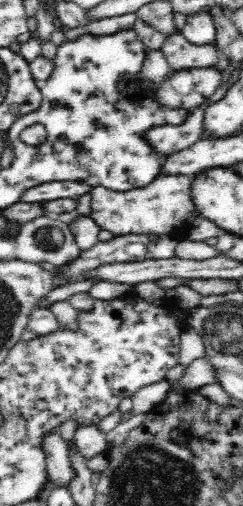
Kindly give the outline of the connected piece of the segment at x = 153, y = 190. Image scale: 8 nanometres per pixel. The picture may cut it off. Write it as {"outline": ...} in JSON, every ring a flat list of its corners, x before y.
{"outline":[[158,175,149,185,114,192,104,187,93,187,91,192,90,216,102,230,112,232,113,236,122,234,169,234,184,240,182,232,188,222,198,218,198,212,191,195,191,175]]}

